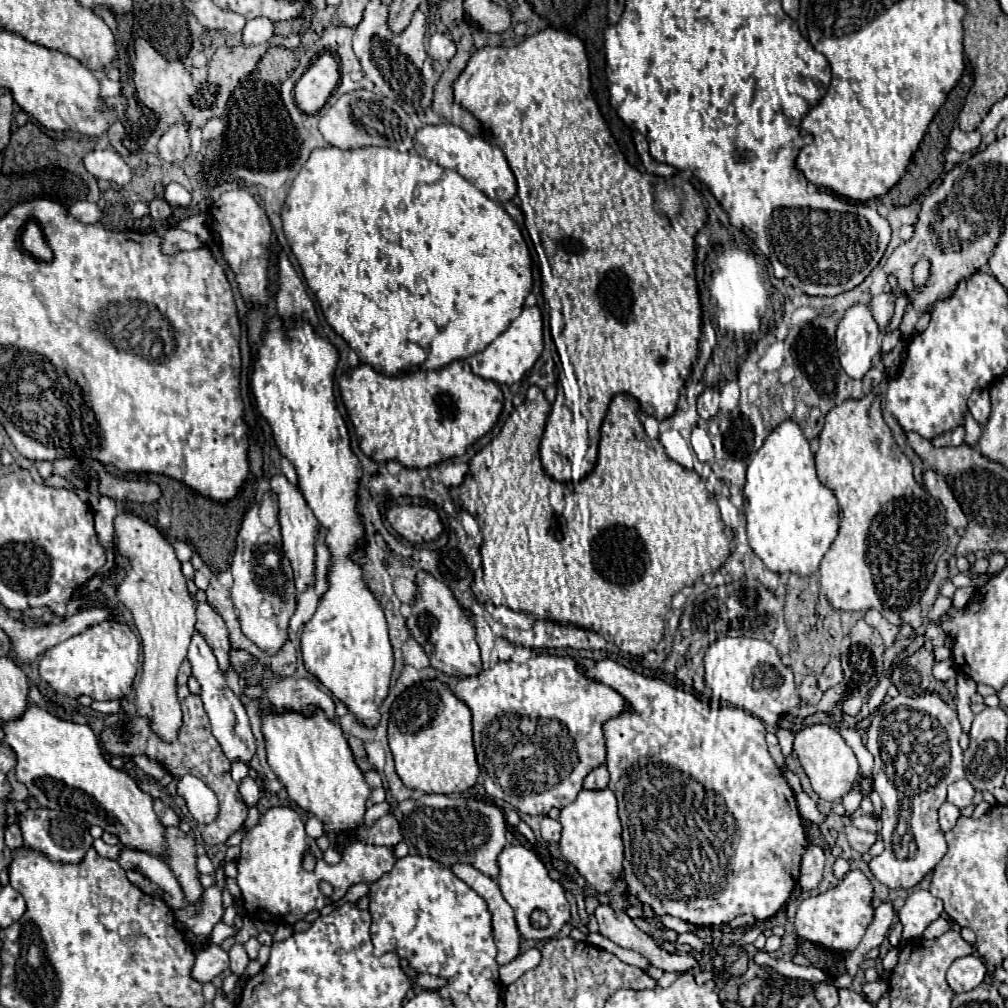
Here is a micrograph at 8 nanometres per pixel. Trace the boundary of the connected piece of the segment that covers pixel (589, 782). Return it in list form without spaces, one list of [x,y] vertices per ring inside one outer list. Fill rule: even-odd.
[[[605,765],[593,769],[587,777],[585,777],[585,783],[583,783],[583,789],[605,789],[609,783],[609,771]]]

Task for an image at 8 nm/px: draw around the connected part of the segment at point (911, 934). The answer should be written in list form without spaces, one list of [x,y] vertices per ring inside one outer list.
[[[915,891],[907,897],[905,905],[899,911],[903,923],[903,939],[915,941],[921,937],[927,925],[939,919],[943,913],[943,901],[933,897],[929,891]]]

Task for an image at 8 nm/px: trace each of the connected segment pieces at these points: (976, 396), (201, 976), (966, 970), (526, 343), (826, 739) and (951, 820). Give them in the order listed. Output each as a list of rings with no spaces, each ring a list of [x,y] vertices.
[[[977,389],[971,393],[971,399],[967,401],[969,405],[969,411],[973,415],[973,419],[985,427],[987,425],[987,419],[989,419],[989,413],[991,413],[991,401],[989,401],[989,391],[987,389]]]
[[[209,945],[207,949],[199,951],[193,965],[193,979],[201,983],[213,981],[213,977],[221,975],[229,967],[229,953],[223,951],[219,945]]]
[[[967,955],[953,961],[953,965],[947,971],[947,983],[955,993],[965,993],[975,989],[979,983],[983,983],[987,969],[981,957]]]
[[[523,307],[521,315],[511,323],[511,327],[501,333],[487,349],[471,355],[467,361],[475,375],[483,379],[491,379],[499,385],[511,385],[519,381],[539,359],[543,351],[543,321],[539,307]]]
[[[813,725],[813,727],[805,727],[805,729],[797,731],[793,749],[795,749],[797,759],[801,761],[807,777],[811,779],[813,791],[823,801],[843,799],[843,795],[847,795],[853,789],[855,781],[859,781],[859,761],[857,761],[853,749],[829,725]]]
[[[943,803],[943,805],[941,805],[941,809],[939,809],[939,825],[941,825],[941,829],[943,829],[945,833],[955,827],[955,823],[957,823],[959,817],[961,817],[959,807],[955,807],[955,805],[951,805],[951,803]]]

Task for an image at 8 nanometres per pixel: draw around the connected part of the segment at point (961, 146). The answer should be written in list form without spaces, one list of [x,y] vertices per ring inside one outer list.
[[[957,125],[953,127],[953,131],[951,131],[951,135],[949,135],[949,145],[951,145],[955,151],[961,151],[961,153],[977,149],[979,143],[981,143],[981,133],[979,133],[979,131],[965,133],[965,131],[961,131]]]

